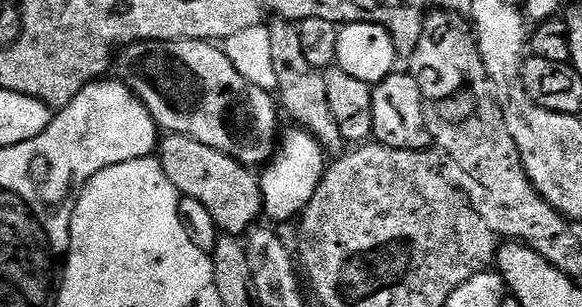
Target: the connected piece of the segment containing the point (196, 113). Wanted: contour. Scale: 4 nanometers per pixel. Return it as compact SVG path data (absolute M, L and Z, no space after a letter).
M139 41L133 45L125 45L115 54L114 73L135 93L165 134L180 133L184 137L193 137L206 143L206 147L214 147L235 157L237 161L244 162L246 151L240 149L236 134L230 128L229 122L228 125L224 122L224 116L227 115L228 109L230 113L233 108L234 98L247 90L249 84L241 76L238 67L230 63L219 44L211 41Z

